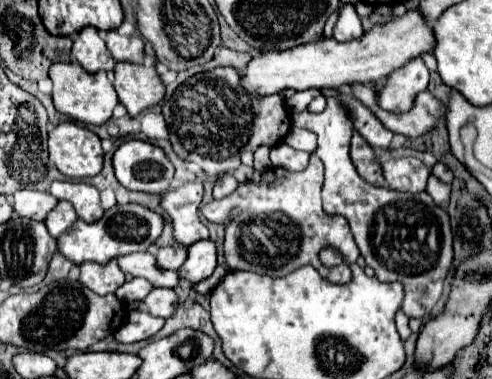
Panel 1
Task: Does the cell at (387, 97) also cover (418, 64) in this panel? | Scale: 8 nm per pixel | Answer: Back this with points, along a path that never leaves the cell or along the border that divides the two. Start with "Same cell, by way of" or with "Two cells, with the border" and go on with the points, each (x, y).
Same cell, by way of (403, 81)

